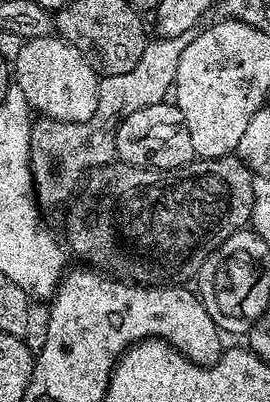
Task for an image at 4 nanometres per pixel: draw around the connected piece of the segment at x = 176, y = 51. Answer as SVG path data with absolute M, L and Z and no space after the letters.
M157 37L146 44L139 63L131 71L123 75L101 77L97 83L99 99L97 106L101 109L125 109L125 117L135 111L143 111L143 107L160 105L170 96L177 80L179 59L187 47L190 38L184 37Z

